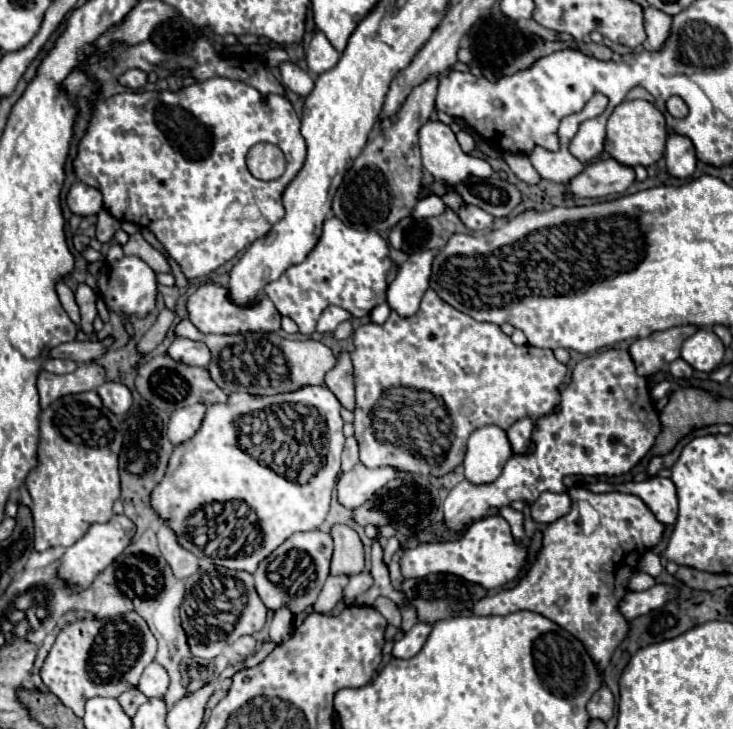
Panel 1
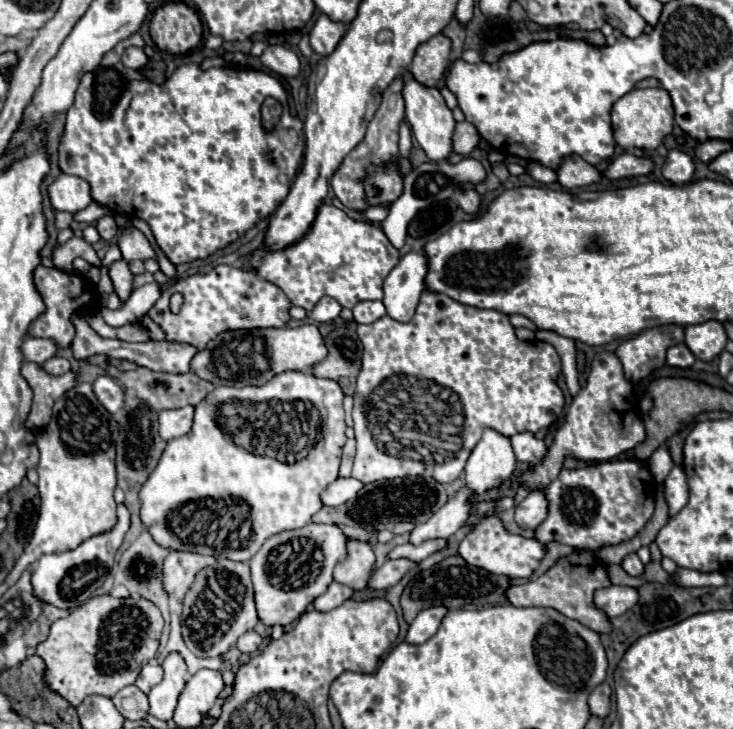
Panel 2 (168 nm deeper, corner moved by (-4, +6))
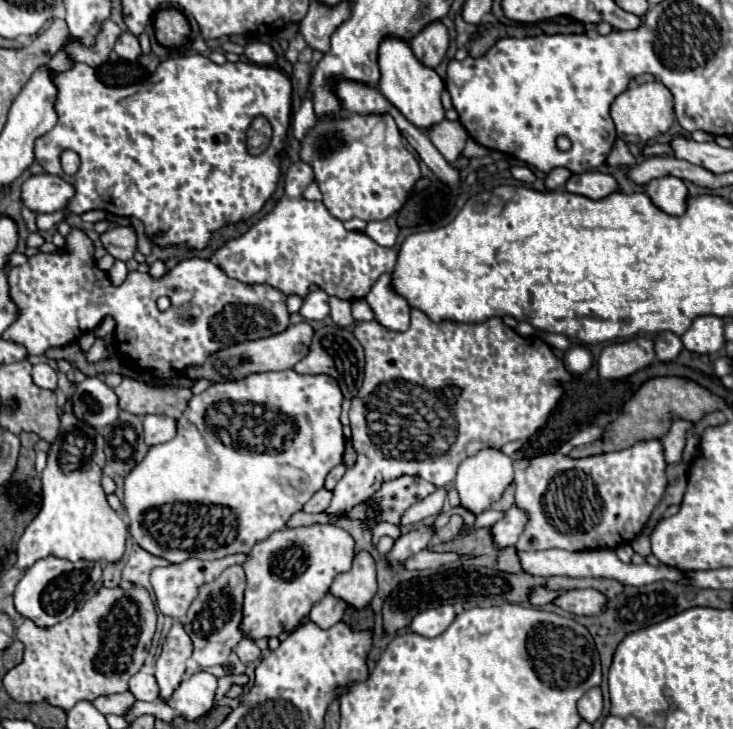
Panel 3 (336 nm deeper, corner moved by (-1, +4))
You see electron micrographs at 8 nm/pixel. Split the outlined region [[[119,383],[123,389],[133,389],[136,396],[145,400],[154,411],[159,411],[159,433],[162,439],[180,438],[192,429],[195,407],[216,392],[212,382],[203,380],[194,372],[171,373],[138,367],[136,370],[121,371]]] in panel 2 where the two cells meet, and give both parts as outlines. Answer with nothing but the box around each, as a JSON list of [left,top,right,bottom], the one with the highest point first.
[[118,367,217,411],[159,405,195,441]]

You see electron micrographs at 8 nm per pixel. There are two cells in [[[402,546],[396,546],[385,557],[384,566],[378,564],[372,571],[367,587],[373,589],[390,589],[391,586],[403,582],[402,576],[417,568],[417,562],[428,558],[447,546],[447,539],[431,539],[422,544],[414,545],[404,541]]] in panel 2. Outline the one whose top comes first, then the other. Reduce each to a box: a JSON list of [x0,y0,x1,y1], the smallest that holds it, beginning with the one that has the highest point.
[[385,539,447,562],[367,558,417,589]]

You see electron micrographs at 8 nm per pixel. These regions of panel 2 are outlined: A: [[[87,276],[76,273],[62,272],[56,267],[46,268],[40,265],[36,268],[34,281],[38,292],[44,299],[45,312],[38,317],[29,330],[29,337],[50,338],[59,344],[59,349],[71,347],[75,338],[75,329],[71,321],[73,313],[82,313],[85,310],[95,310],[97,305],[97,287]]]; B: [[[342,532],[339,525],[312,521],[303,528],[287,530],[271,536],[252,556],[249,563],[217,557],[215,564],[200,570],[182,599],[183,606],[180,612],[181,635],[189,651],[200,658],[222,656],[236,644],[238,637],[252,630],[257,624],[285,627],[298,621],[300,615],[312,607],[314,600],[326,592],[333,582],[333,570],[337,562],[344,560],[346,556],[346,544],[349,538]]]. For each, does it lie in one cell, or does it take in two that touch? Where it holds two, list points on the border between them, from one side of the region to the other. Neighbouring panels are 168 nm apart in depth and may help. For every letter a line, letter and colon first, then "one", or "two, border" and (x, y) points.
A: one
B: two, border (249, 563), (248, 567), (255, 608), (261, 622)

